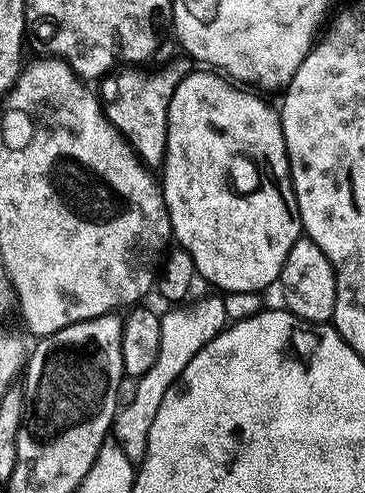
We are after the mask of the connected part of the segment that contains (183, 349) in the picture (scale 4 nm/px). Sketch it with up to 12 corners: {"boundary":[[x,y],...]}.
{"boundary":[[220,295],[161,316],[159,355],[111,429],[139,466],[163,394],[228,319]]}

